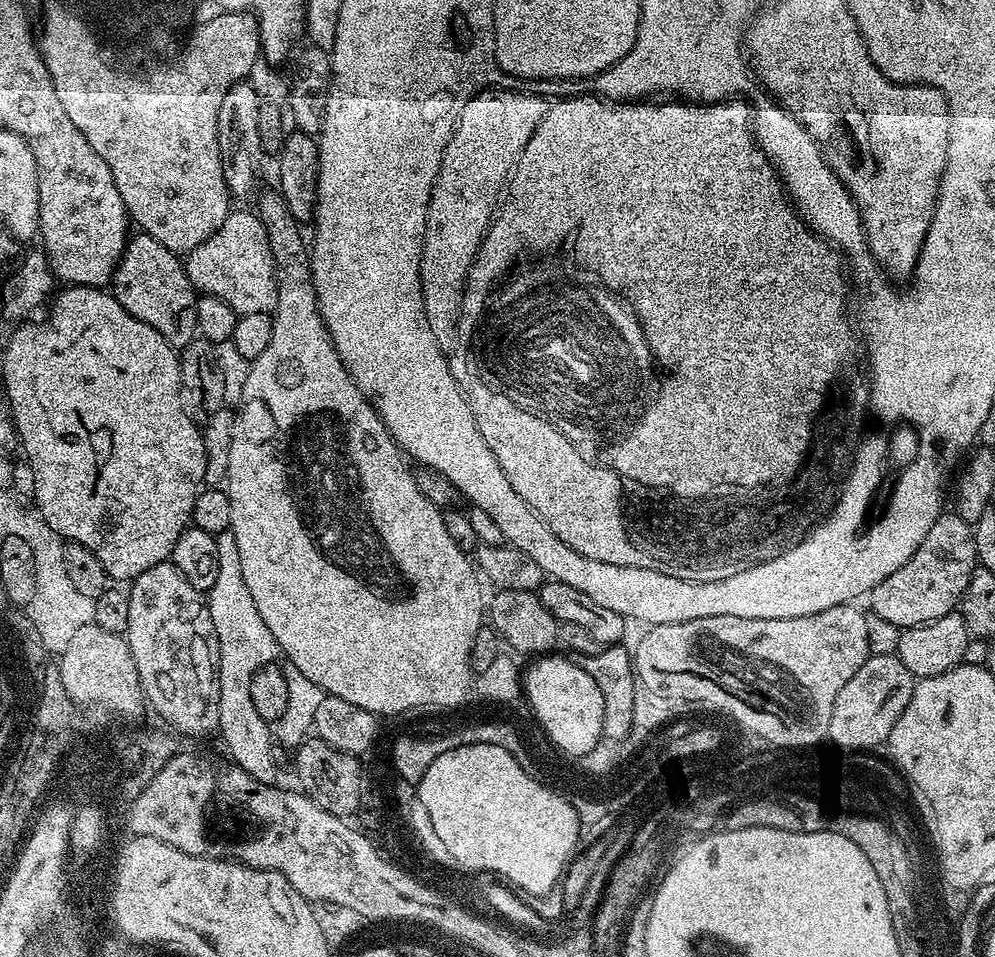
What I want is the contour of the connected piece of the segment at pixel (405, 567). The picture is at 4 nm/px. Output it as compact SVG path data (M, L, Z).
M301 231L301 232L299 232L299 233L298 233L298 234L294 234L294 242L270 242L270 254L271 254L271 255L272 255L272 257L273 257L273 258L274 258L274 270L275 270L275 271L276 271L276 285L277 285L277 286L278 286L278 306L277 306L277 307L276 307L276 311L275 311L275 312L273 312L273 313L271 313L271 317L272 317L272 329L271 329L271 330L270 330L270 342L269 342L269 343L268 343L268 344L267 344L267 346L266 346L266 350L262 350L262 354L258 354L258 358L257 358L257 359L256 359L256 360L254 360L254 361L251 361L251 363L250 363L250 374L246 374L246 386L242 386L242 398L241 398L241 399L240 399L240 405L239 405L239 408L238 408L238 411L237 411L237 412L236 412L236 421L235 421L235 422L234 422L234 426L233 426L233 427L232 427L232 437L231 437L231 438L230 438L230 458L231 458L231 460L232 460L232 465L231 465L231 483L230 483L230 484L229 484L229 485L228 485L228 486L227 486L227 487L226 487L226 490L236 490L236 486L244 486L244 484L248 484L248 482L260 482L260 480L268 480L268 476L270 476L270 478L272 478L272 476L276 476L276 478L278 478L278 482L280 482L280 480L282 480L282 482L284 482L284 480L288 480L288 478L290 478L290 476L288 476L288 472L286 472L286 476L284 476L284 466L282 466L282 460L286 460L286 458L278 458L278 456L292 456L292 454L294 454L294 460L296 460L296 466L294 466L294 470L296 470L296 472L294 472L294 482L296 482L296 484L294 484L294 488L278 488L278 486L284 486L284 484L278 484L278 482L272 482L272 484L270 484L270 482L268 482L268 492L266 492L266 500L264 500L264 492L258 492L258 494L260 494L260 498L258 498L258 496L256 496L256 500L252 500L252 498L250 498L250 496L252 496L252 492L248 492L248 500L246 500L246 502L234 502L234 523L233 523L233 524L232 524L232 526L231 526L231 529L230 529L230 531L232 531L232 533L233 533L233 534L234 534L234 542L238 542L238 554L239 554L239 555L240 555L240 557L241 557L241 558L242 558L242 578L243 578L243 579L244 579L244 580L245 580L245 581L246 581L246 587L248 587L248 588L249 588L249 590L250 590L250 591L252 591L252 595L254 595L254 596L255 596L255 597L256 597L256 602L257 602L257 603L258 603L258 604L259 604L259 605L260 605L260 610L261 610L261 611L262 611L262 613L264 613L264 616L265 616L265 619L266 619L266 621L268 621L268 624L269 624L269 628L272 628L272 631L273 631L273 632L274 632L274 633L276 633L276 636L278 636L278 637L279 637L279 639L280 639L280 642L281 642L281 643L282 643L282 644L284 644L284 652L283 652L283 653L282 653L282 656L283 656L283 659L284 659L284 660L285 660L285 661L287 661L287 663L289 663L289 664L293 664L293 665L294 665L294 666L296 666L296 667L297 667L297 668L298 668L298 670L300 670L300 671L301 671L301 672L302 672L302 674L306 674L306 676L307 676L307 677L308 677L308 678L310 678L310 680L311 680L311 681L313 681L313 682L316 682L316 683L317 683L317 684L318 684L318 686L320 686L320 687L321 687L321 688L322 688L322 690L323 690L323 691L324 691L324 693L327 693L327 695L329 695L329 696L337 696L337 697L338 697L338 698L342 698L342 699L343 699L343 700L348 700L348 701L349 701L349 700L353 700L353 701L355 701L355 700L428 700L428 702L438 702L438 704L455 704L455 702L456 702L456 701L459 701L459 700L460 700L460 696L463 696L463 692L464 692L464 687L467 687L467 684L466 684L466 683L465 683L465 682L464 682L464 681L465 681L465 680L466 680L466 679L467 679L467 653L468 653L468 645L470 645L470 644L471 644L471 641L472 641L472 634L473 634L473 633L474 633L474 632L475 632L475 629L476 629L476 622L477 622L477 621L478 621L478 620L479 620L479 607L480 607L480 603L479 603L479 597L478 597L478 595L477 595L477 579L476 579L476 577L475 577L475 574L476 574L476 572L477 572L477 569L476 569L476 568L475 568L475 567L474 567L474 564L473 564L473 561L472 561L472 560L471 560L471 559L470 559L470 556L469 556L469 553L466 553L466 552L464 552L464 551L463 551L463 550L462 550L462 549L460 549L460 547L459 547L459 546L458 546L458 542L454 542L454 538L450 538L450 534L449 534L449 532L448 532L448 531L446 531L446 522L445 522L445 521L444 521L444 512L443 512L443 511L441 511L441 509L440 509L440 508L439 508L439 507L437 507L437 506L436 506L436 505L435 505L435 504L434 504L434 502L430 502L430 500L429 500L429 499L428 499L428 498L426 498L426 497L425 497L425 495L423 495L423 494L422 494L422 491L420 491L420 490L418 490L418 485L417 485L417 483L416 483L416 482L415 482L415 478L414 478L414 476L413 476L413 469L412 469L412 468L411 468L411 467L409 467L409 468L408 468L408 464L409 464L409 461L408 461L408 460L407 460L407 459L406 459L406 457L405 457L405 455L404 455L404 453L403 453L403 452L401 452L401 451L400 451L400 448L399 448L399 447L398 447L398 446L397 446L397 445L396 445L396 441L395 441L395 440L393 440L393 439L392 439L392 435L391 435L391 434L389 434L389 433L388 433L388 428L387 428L387 426L385 426L385 425L384 425L384 423L383 423L383 422L382 422L382 418L381 418L381 417L380 417L380 415L379 415L379 414L377 414L377 413L376 413L376 407L375 407L375 406L373 406L373 405L372 405L372 403L371 403L371 402L369 402L369 400L368 400L368 397L366 397L366 396L363 396L363 395L362 395L362 393L361 393L361 392L360 392L360 391L359 391L359 390L358 390L358 386L357 386L357 385L356 385L356 383L355 383L355 382L354 382L354 381L353 381L353 380L352 380L352 379L351 379L351 378L350 378L350 374L349 374L349 373L348 373L348 371L346 371L346 369L345 369L345 368L344 368L344 363L343 363L343 362L342 362L342 358L338 358L338 350L337 350L337 349L336 349L336 347L335 347L335 346L334 346L334 342L333 342L333 341L332 341L332 340L331 340L331 339L330 339L330 338L329 338L329 337L328 337L328 331L327 331L327 330L326 330L326 326L325 326L325 325L324 325L324 319L323 319L323 318L322 318L322 314L321 314L321 313L320 313L320 311L319 311L319 310L318 310L318 302L317 302L317 301L316 301L316 291L315 291L315 290L314 290L314 282L313 282L313 281L312 281L312 257L311 257L311 255L310 255L310 244L309 244L309 241L308 241L308 240L307 240L307 239L306 239L306 236L305 236L305 233L304 233L304 232L303 232L303 231Z

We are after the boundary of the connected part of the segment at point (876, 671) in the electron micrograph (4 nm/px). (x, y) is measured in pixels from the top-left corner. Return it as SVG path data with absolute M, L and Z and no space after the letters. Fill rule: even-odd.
M869 655L868 660L858 666L858 674L854 674L854 678L842 686L838 698L834 698L828 740L840 748L848 748L844 750L876 750L874 748L887 741L894 722L902 718L902 710L915 689L916 680L898 657Z

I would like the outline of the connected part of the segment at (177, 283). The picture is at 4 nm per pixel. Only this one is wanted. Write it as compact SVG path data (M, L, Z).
M143 234L133 235L112 273L110 291L122 310L134 314L138 322L154 326L154 330L158 330L158 334L162 334L173 348L183 350L190 341L197 339L196 287L190 282L181 257L166 250L162 242Z

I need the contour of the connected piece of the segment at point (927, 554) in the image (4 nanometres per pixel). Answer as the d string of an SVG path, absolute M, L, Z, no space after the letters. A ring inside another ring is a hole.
M955 510L945 511L930 526L926 539L914 554L890 578L882 578L878 586L868 593L867 603L872 603L871 615L886 618L900 629L922 626L934 622L946 614L957 611L966 586L978 566L976 555L976 533L973 525L962 519Z

